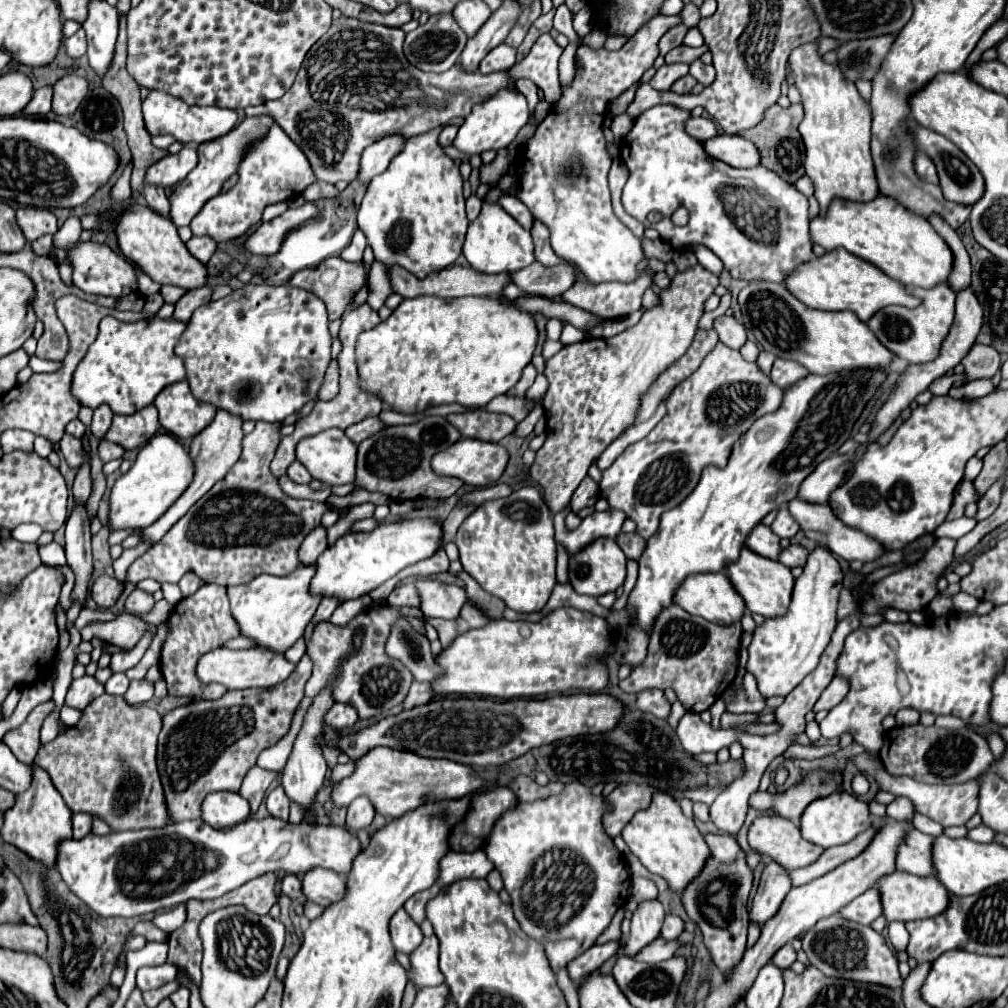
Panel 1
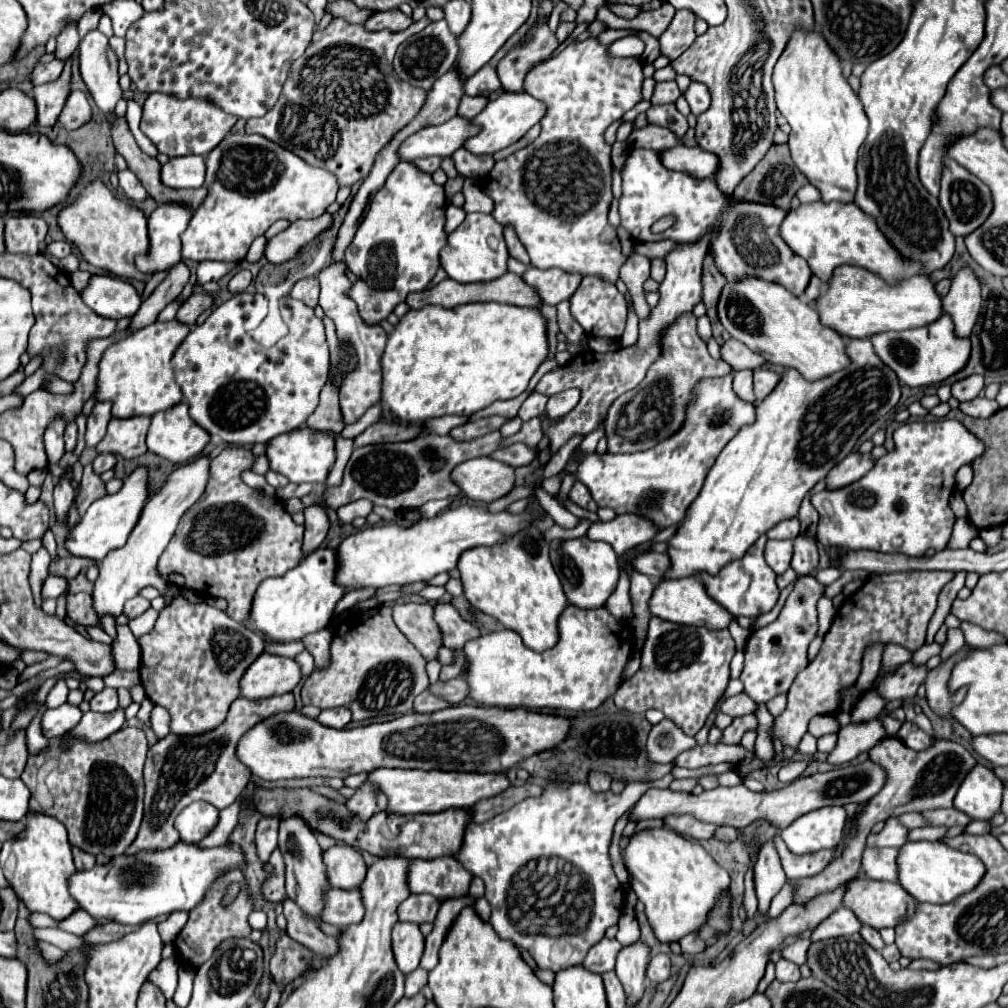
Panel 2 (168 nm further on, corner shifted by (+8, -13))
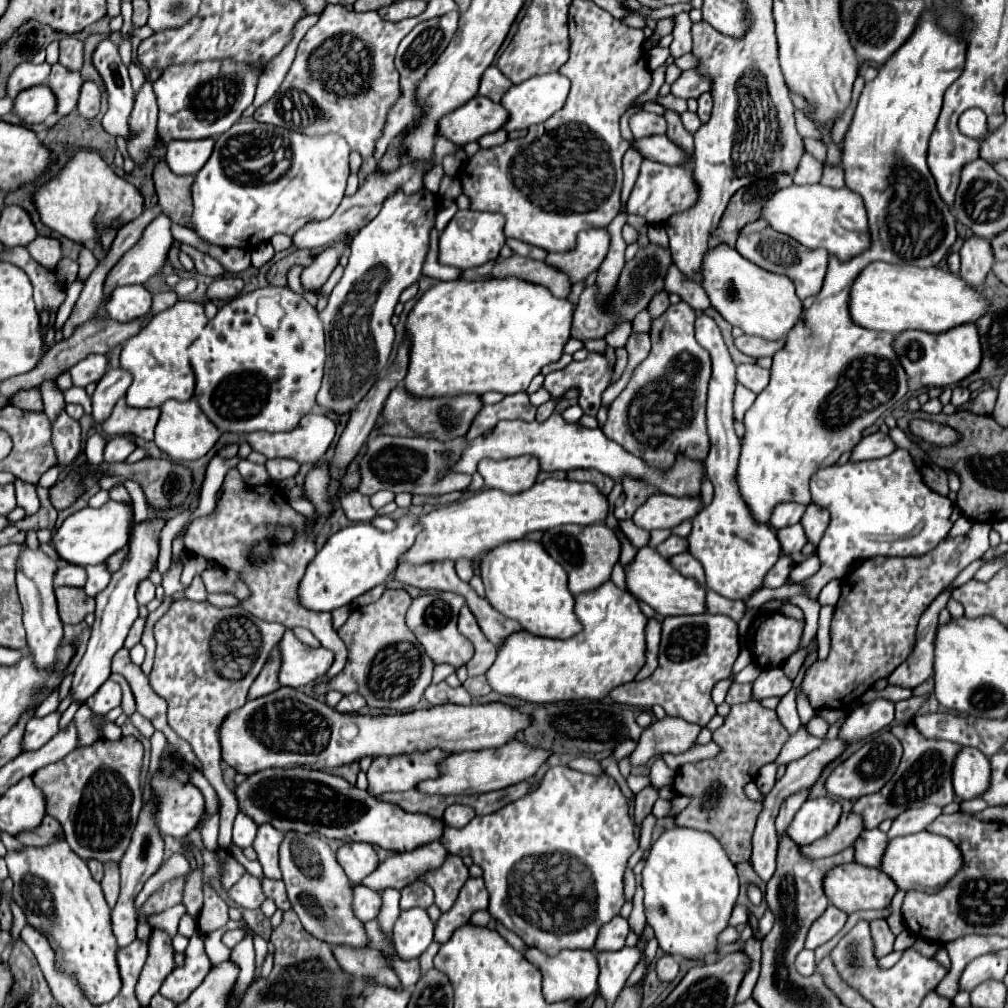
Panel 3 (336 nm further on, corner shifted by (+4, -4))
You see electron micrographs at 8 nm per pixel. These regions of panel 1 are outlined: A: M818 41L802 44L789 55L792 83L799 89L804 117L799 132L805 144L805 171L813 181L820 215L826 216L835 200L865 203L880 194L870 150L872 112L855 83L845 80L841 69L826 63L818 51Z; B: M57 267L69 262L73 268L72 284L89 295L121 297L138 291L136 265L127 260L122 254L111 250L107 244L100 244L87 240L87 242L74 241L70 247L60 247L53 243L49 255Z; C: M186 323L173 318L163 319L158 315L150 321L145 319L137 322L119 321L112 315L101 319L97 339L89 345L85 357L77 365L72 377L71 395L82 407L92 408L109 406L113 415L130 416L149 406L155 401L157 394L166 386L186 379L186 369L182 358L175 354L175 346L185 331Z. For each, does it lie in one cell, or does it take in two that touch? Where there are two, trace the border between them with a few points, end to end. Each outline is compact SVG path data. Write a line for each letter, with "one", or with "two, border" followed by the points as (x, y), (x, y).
A: one
B: one
C: one

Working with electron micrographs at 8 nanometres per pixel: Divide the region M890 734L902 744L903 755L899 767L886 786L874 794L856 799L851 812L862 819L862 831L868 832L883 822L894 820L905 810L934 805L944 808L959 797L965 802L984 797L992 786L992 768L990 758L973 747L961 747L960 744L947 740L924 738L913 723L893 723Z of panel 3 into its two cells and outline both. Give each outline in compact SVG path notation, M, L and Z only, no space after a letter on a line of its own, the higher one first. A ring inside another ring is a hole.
M893 723L889 729L890 734L902 744L903 755L899 767L886 786L874 794L861 796L853 804L851 812L862 819L863 832L878 828L883 820L894 820L898 814L905 813L905 810L917 809L926 805L939 806L942 809L955 801L952 767L962 750L960 744L947 740L924 738L913 723Z
M962 747L952 767L956 797L965 802L984 797L992 786L990 758L973 747Z

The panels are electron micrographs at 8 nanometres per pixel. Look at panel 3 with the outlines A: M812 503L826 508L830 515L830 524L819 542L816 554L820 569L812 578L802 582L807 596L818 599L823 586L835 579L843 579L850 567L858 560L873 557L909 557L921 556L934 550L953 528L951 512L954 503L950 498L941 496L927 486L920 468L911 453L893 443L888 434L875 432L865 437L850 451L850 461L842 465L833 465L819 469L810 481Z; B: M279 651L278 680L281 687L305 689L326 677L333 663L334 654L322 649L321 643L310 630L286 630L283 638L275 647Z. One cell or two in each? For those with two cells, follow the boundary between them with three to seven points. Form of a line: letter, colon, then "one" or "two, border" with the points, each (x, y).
A: two, border (897, 446), (887, 455), (876, 459), (849, 461)
B: two, border (293, 631), (293, 634), (302, 643), (311, 648), (320, 648)

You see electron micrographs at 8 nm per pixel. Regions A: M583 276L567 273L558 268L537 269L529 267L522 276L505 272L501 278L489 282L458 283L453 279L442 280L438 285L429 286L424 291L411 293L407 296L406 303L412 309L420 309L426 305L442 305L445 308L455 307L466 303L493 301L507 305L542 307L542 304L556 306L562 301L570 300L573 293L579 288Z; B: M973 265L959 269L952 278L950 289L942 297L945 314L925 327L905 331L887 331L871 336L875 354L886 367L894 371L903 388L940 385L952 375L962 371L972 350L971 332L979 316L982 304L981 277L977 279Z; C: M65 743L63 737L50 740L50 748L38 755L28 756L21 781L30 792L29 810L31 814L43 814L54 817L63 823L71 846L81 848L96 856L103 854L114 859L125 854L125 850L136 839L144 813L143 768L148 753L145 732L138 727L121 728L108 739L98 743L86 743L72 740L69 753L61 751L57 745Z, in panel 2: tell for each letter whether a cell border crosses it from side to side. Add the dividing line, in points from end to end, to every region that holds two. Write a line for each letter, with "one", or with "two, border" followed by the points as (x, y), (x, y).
A: two, border (522, 276), (523, 280), (537, 291), (537, 295), (542, 303)
B: two, border (945, 314), (952, 321), (955, 333), (958, 336), (964, 335), (969, 338)
C: one

